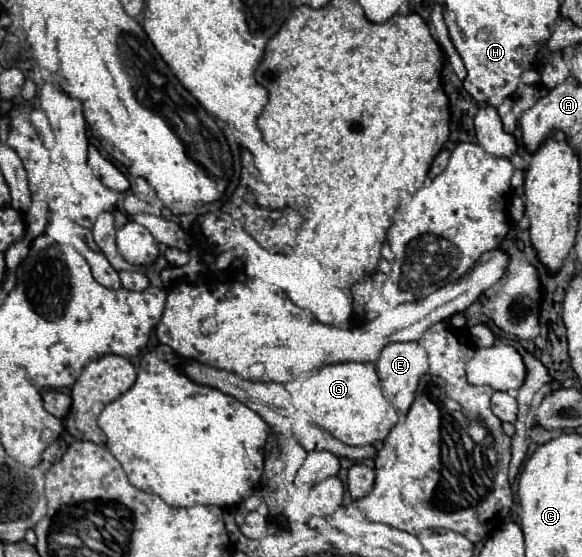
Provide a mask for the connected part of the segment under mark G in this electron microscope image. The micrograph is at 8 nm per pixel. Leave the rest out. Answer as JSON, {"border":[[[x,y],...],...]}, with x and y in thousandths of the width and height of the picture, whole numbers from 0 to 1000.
{"border":[[[636,650],[564,654],[534,673],[521,668],[485,693],[495,704],[495,718],[512,754],[522,758],[529,745],[540,761],[601,801],[632,801],[660,790],[684,758],[684,740],[663,718],[646,661]]]}

